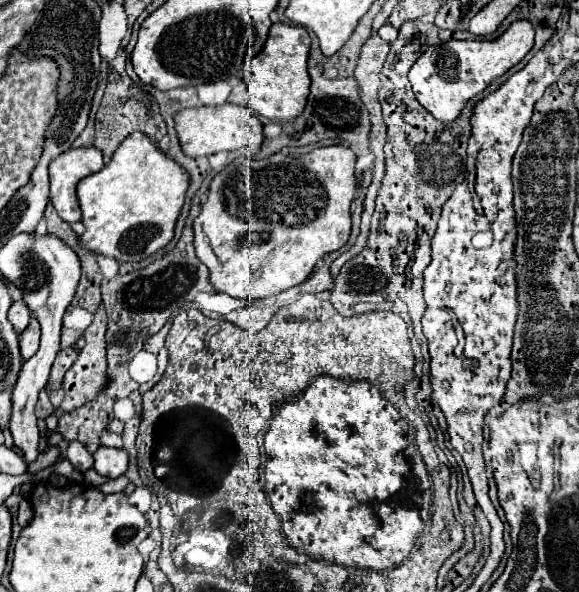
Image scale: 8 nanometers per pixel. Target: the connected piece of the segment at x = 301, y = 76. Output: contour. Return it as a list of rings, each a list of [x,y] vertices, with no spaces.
[[[282,21],[272,23],[262,51],[254,57],[246,57],[242,67],[242,80],[248,85],[252,111],[270,121],[290,121],[304,111],[310,89],[310,75],[306,69],[308,51],[310,37],[304,27],[286,25]]]

